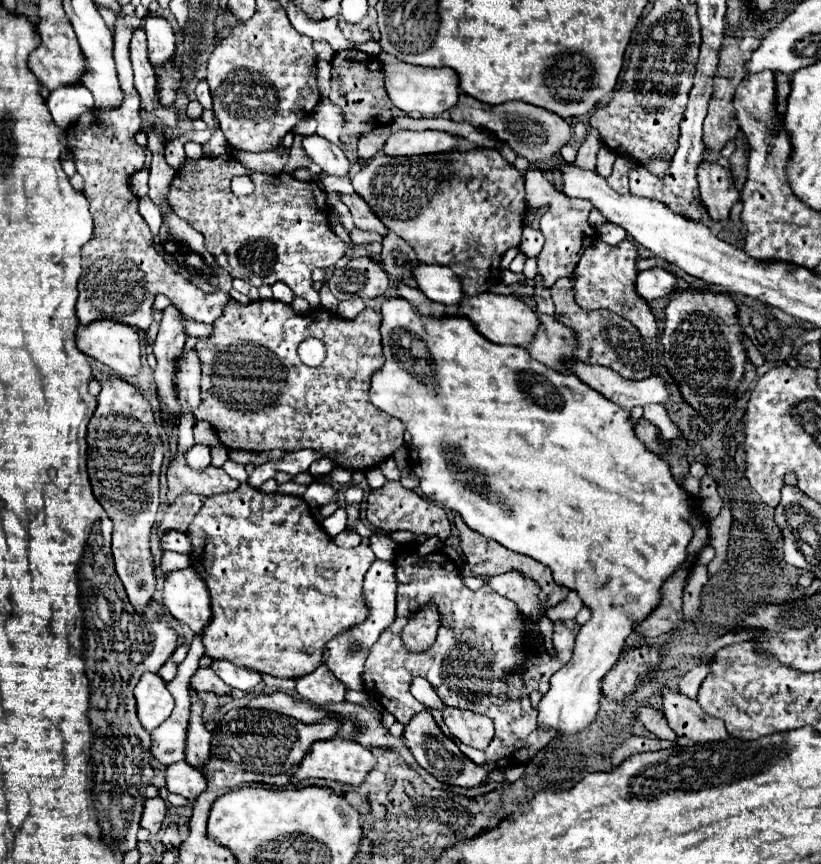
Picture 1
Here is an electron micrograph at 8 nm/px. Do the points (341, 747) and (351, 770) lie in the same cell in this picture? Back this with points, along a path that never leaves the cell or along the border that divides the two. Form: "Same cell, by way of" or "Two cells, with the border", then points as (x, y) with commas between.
Same cell, by way of (343, 773)

